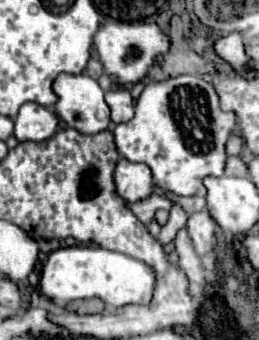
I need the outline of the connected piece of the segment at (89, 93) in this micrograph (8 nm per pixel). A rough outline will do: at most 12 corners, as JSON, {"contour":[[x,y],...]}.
{"contour":[[61,73],[53,111],[81,133],[109,127],[111,109],[87,73]]}

